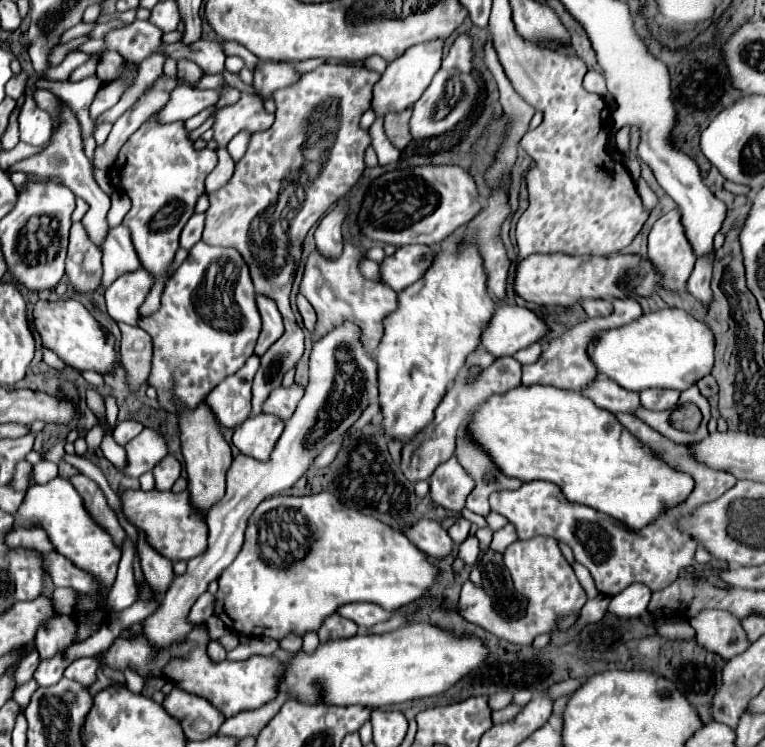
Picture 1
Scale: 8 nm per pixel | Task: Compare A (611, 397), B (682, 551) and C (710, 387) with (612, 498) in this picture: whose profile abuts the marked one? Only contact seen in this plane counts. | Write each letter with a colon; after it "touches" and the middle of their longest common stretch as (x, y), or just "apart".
A: touches (595, 404)
B: touches (608, 514)
C: apart

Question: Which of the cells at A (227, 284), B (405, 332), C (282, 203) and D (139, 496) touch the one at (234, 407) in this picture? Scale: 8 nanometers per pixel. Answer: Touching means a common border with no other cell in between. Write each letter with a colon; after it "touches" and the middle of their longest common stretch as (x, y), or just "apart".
A: touches (229, 376)
B: apart
C: touches (251, 386)
D: apart

